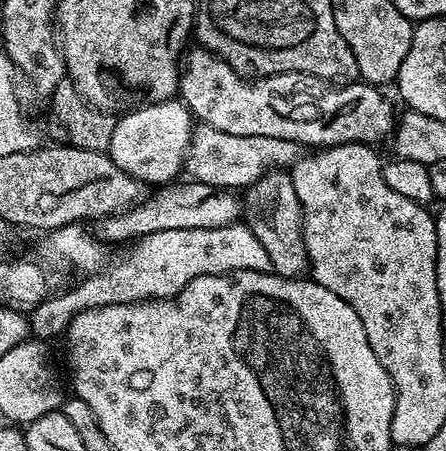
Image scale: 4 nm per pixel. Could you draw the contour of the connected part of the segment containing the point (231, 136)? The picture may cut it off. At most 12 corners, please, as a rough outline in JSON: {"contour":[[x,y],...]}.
{"contour":[[199,125],[185,171],[197,183],[246,189],[294,167],[300,144]]}

